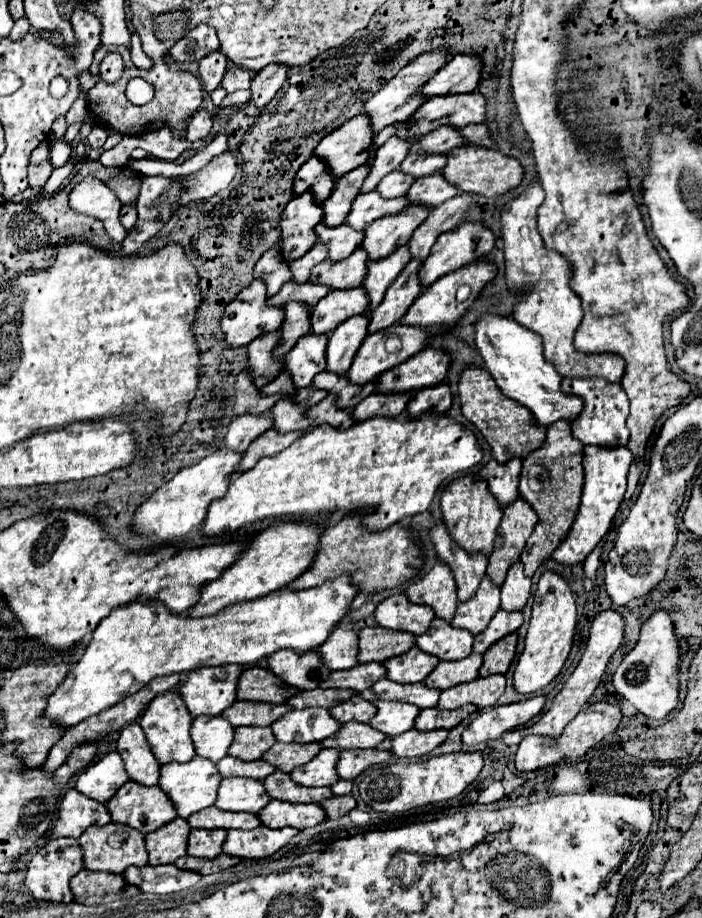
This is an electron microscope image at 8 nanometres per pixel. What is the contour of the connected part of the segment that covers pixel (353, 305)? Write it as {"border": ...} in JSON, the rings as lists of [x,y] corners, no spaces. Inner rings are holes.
{"border":[[[358,286],[348,290],[332,290],[314,306],[310,332],[328,334],[344,320],[364,314],[364,308],[368,308],[368,294],[364,288]]]}

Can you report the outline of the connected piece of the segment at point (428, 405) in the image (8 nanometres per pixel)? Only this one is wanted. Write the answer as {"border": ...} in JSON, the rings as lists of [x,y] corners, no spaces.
{"border":[[[436,384],[432,388],[424,388],[424,392],[416,392],[416,396],[408,404],[408,416],[416,418],[428,412],[446,412],[452,406],[452,392],[448,384]]]}

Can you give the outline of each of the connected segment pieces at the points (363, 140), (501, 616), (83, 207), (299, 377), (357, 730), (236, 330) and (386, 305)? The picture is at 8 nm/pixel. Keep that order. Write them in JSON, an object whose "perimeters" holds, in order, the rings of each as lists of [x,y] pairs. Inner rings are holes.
{"perimeters":[[[[358,114],[324,136],[314,154],[324,158],[332,174],[340,178],[344,172],[350,172],[352,168],[368,162],[368,148],[372,148],[372,140],[374,132],[370,128],[368,114]]],[[[498,610],[496,616],[492,618],[492,622],[488,624],[488,628],[474,638],[474,652],[484,654],[492,644],[496,644],[504,636],[516,632],[522,626],[522,622],[524,622],[522,612],[504,612],[504,610]]],[[[92,176],[85,177],[70,192],[68,202],[76,212],[102,220],[114,242],[124,240],[126,228],[120,222],[122,203],[102,181]]],[[[306,334],[286,354],[284,366],[286,366],[286,372],[292,374],[296,390],[310,386],[314,376],[324,370],[324,364],[326,364],[324,348],[326,348],[326,344],[328,344],[328,336]]],[[[350,722],[342,724],[336,734],[322,740],[322,748],[338,748],[338,750],[352,750],[352,748],[376,748],[386,736],[376,732],[370,724]]],[[[254,280],[254,284],[244,288],[232,304],[228,304],[220,326],[226,334],[224,340],[228,340],[232,348],[248,346],[254,338],[280,328],[284,322],[284,306],[268,306],[266,300],[264,280]]],[[[410,260],[410,264],[400,272],[400,276],[388,288],[384,300],[372,312],[372,322],[368,326],[370,332],[382,332],[384,328],[390,328],[390,324],[400,322],[406,310],[412,306],[412,302],[422,294],[418,276],[420,264],[422,260]]]]}

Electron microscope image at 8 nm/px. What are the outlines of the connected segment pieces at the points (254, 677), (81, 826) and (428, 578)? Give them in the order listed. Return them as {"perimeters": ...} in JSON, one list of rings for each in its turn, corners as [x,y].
{"perimeters":[[[[244,668],[236,688],[236,700],[250,700],[250,702],[270,702],[270,704],[284,704],[290,696],[298,690],[286,686],[278,676],[274,676],[266,668]]],[[[68,790],[58,808],[58,820],[52,830],[54,838],[70,836],[80,838],[82,832],[90,826],[106,826],[110,822],[110,814],[104,804],[82,796],[76,790]]],[[[438,560],[436,566],[420,578],[420,582],[412,582],[404,594],[414,604],[432,606],[436,618],[442,620],[452,620],[458,606],[452,572],[442,560]]]]}

